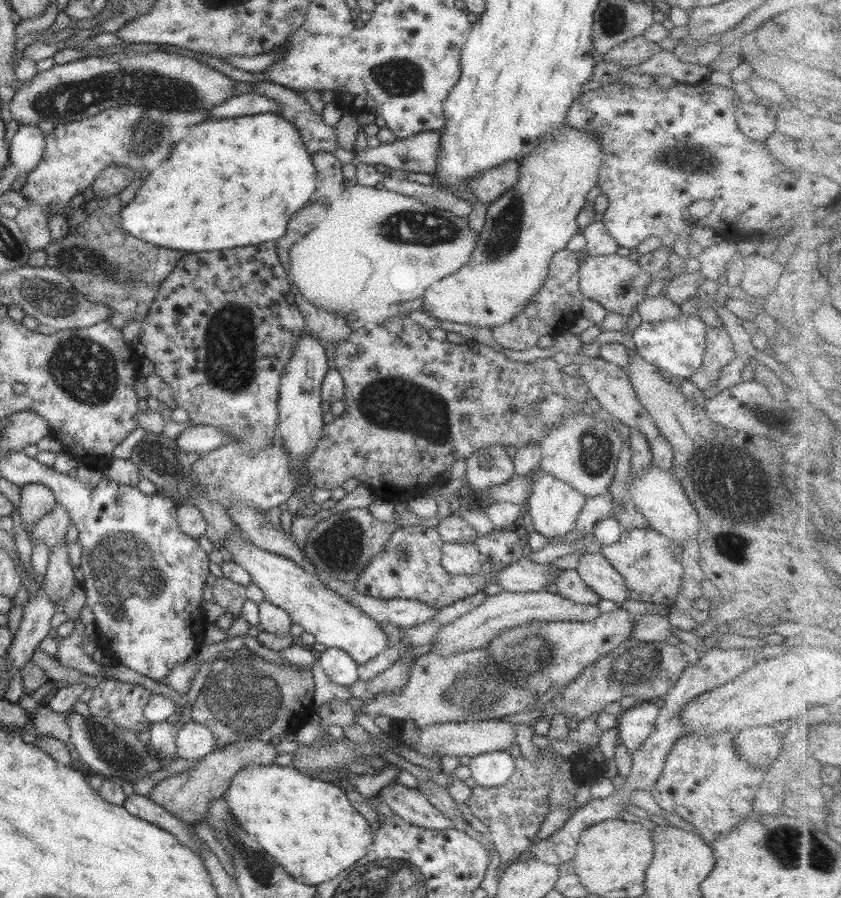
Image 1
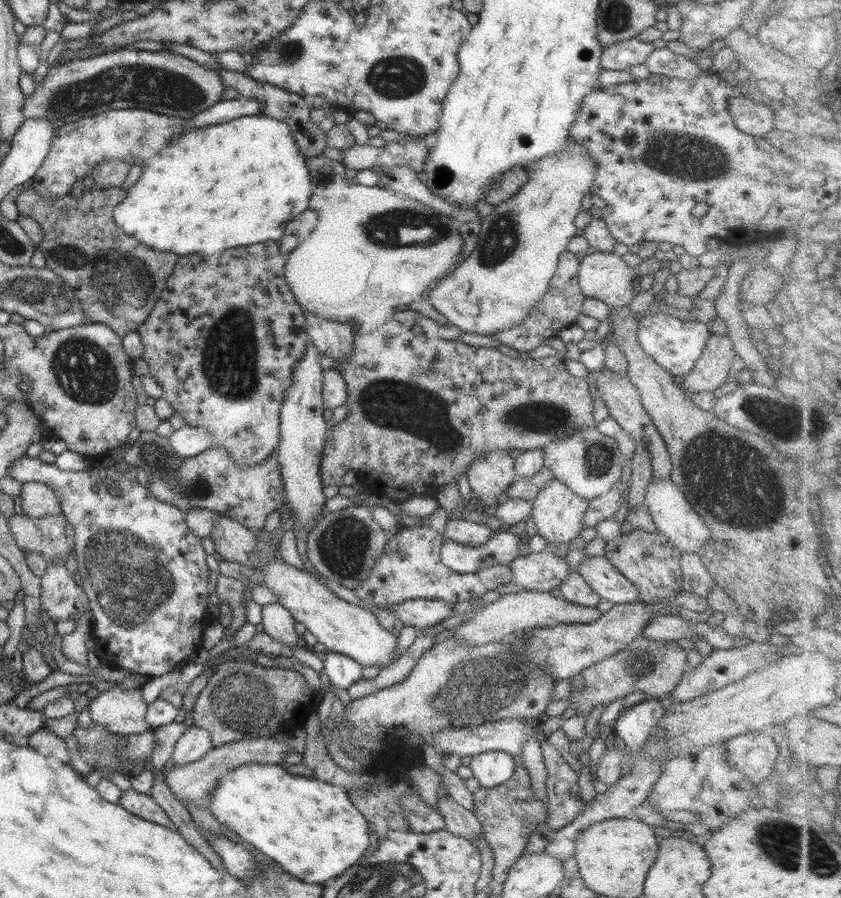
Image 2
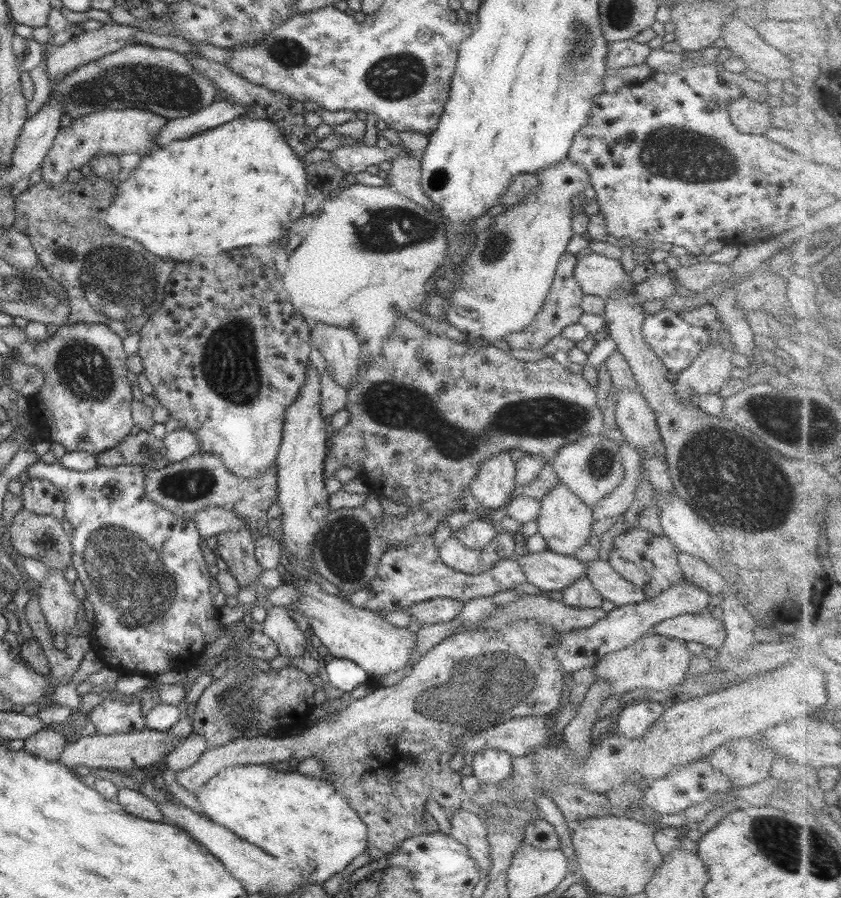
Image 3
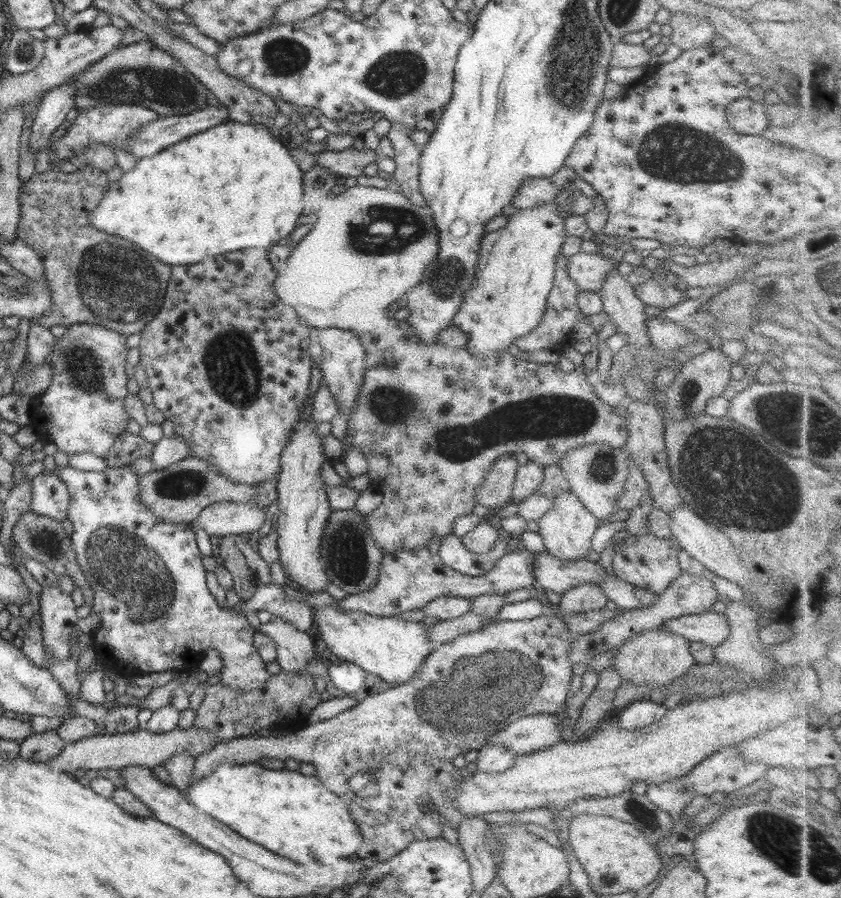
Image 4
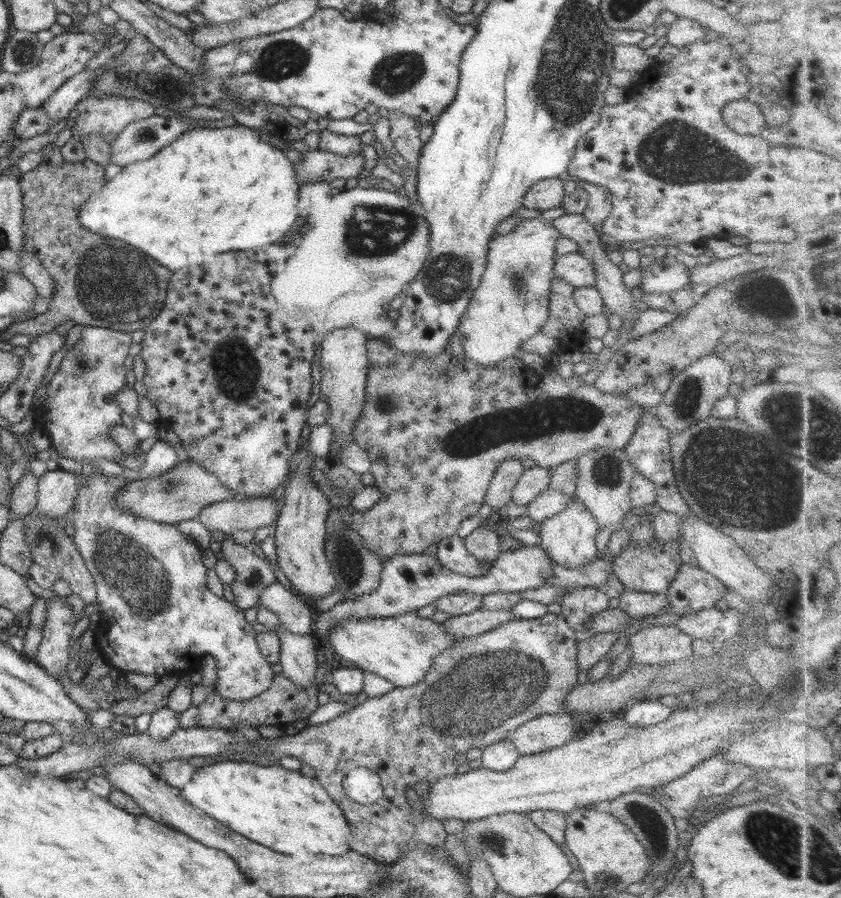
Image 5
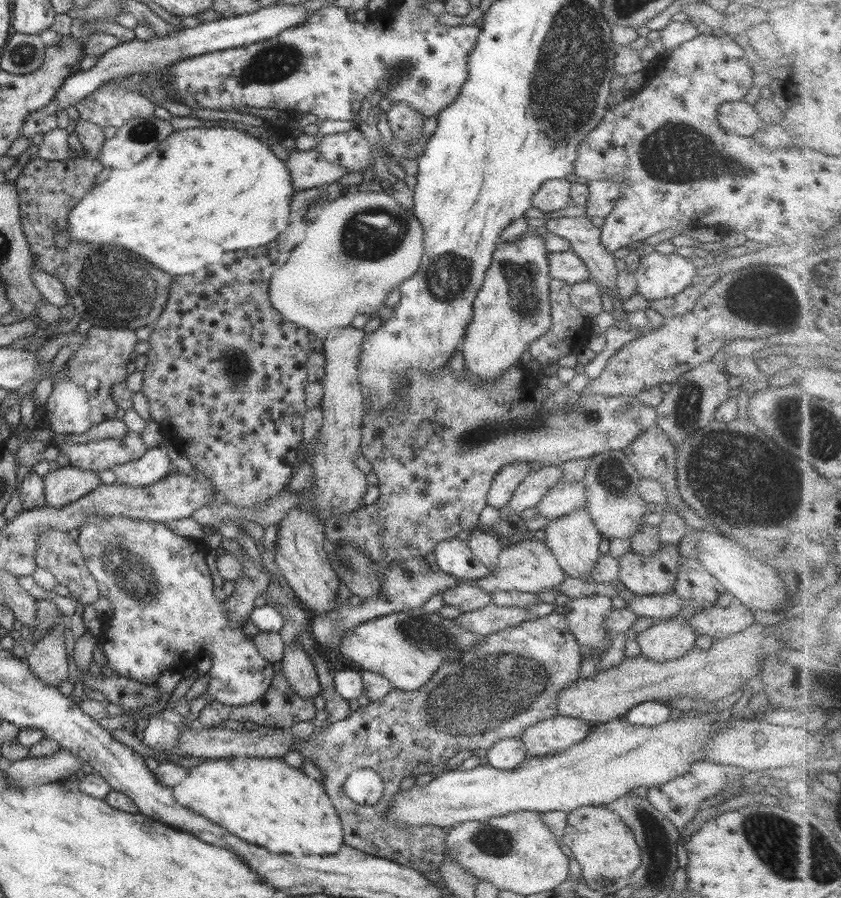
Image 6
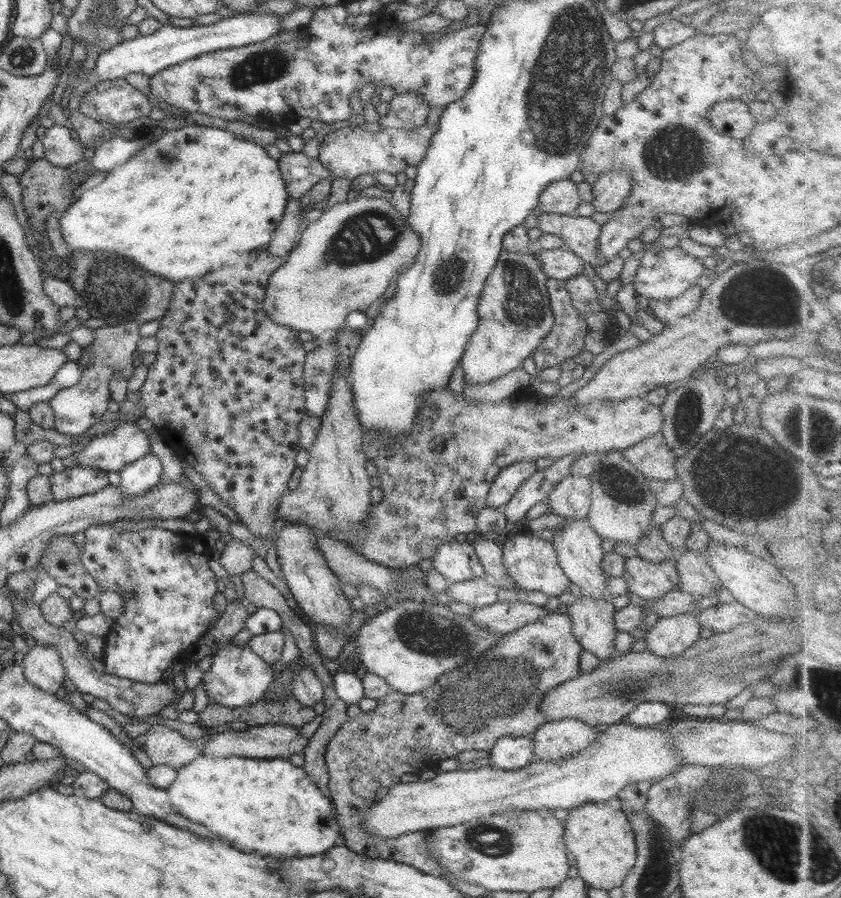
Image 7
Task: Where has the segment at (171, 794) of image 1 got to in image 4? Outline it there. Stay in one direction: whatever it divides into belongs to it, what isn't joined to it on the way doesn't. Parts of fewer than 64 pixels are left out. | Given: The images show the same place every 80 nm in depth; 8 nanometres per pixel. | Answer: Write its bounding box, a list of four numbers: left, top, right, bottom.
[189,614,574,863]

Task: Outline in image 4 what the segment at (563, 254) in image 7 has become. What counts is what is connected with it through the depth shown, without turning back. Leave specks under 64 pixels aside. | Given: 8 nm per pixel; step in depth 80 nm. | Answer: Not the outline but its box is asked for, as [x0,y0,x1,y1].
[569,252,615,293]

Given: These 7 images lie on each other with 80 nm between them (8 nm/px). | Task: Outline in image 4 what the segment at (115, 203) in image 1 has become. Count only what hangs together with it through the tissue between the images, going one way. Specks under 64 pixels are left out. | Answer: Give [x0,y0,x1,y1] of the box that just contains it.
[17,165,173,337]

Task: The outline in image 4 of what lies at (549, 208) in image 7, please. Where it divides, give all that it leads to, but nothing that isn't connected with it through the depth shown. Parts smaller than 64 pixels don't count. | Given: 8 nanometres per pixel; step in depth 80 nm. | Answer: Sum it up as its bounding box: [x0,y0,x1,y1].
[510,178,560,208]

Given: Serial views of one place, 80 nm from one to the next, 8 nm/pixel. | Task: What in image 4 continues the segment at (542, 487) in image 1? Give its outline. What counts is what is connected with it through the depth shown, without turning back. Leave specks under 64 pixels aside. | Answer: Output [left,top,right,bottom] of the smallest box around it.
[539,491,599,560]

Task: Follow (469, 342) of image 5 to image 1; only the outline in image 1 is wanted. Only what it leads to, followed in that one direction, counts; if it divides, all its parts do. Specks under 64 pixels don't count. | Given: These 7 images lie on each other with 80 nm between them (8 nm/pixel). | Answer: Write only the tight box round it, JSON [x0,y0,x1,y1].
[419,125,604,329]

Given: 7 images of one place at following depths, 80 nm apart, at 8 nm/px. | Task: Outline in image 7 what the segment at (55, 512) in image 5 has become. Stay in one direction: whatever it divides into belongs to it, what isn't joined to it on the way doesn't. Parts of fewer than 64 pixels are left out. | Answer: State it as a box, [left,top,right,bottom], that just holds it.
[49,467,110,500]

